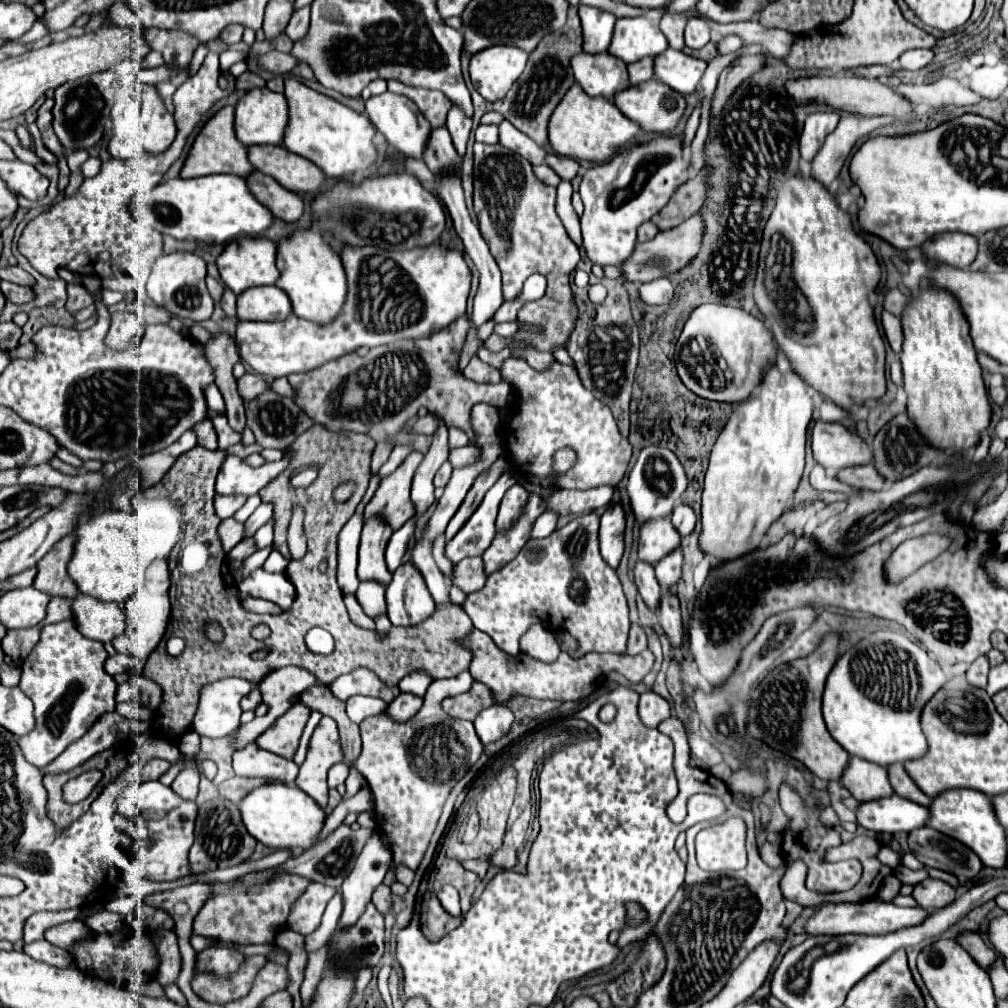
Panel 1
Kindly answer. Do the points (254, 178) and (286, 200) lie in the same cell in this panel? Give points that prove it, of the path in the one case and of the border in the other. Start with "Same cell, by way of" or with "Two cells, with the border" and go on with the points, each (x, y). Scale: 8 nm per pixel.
Same cell, by way of (271, 183)

